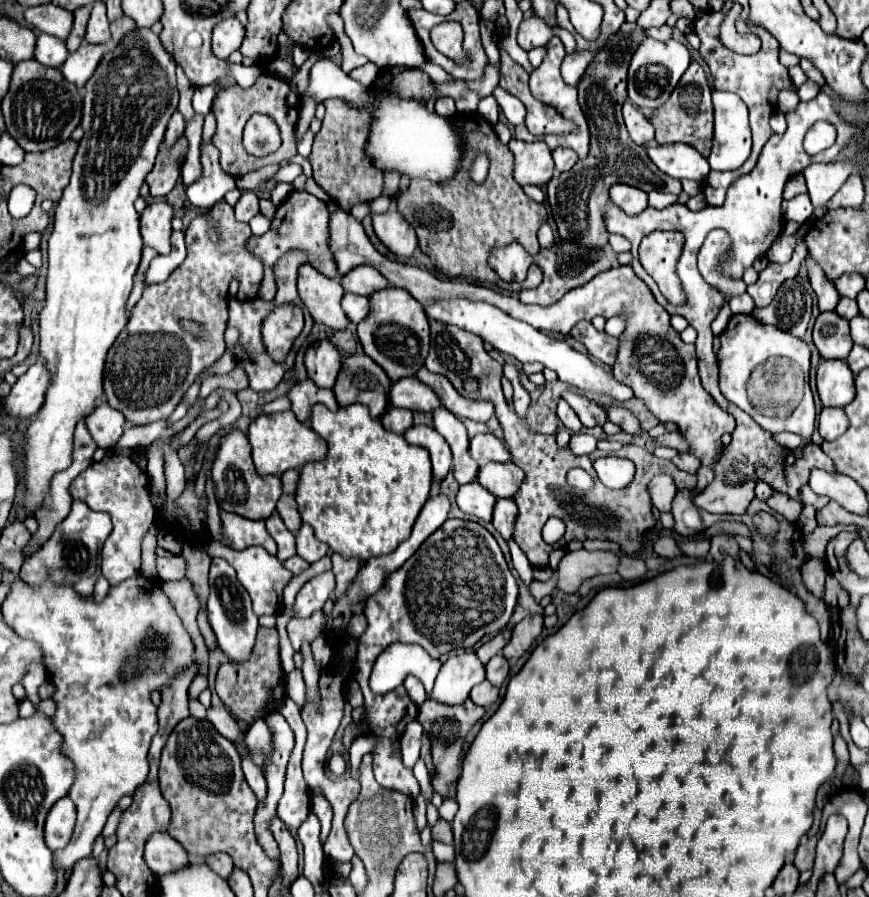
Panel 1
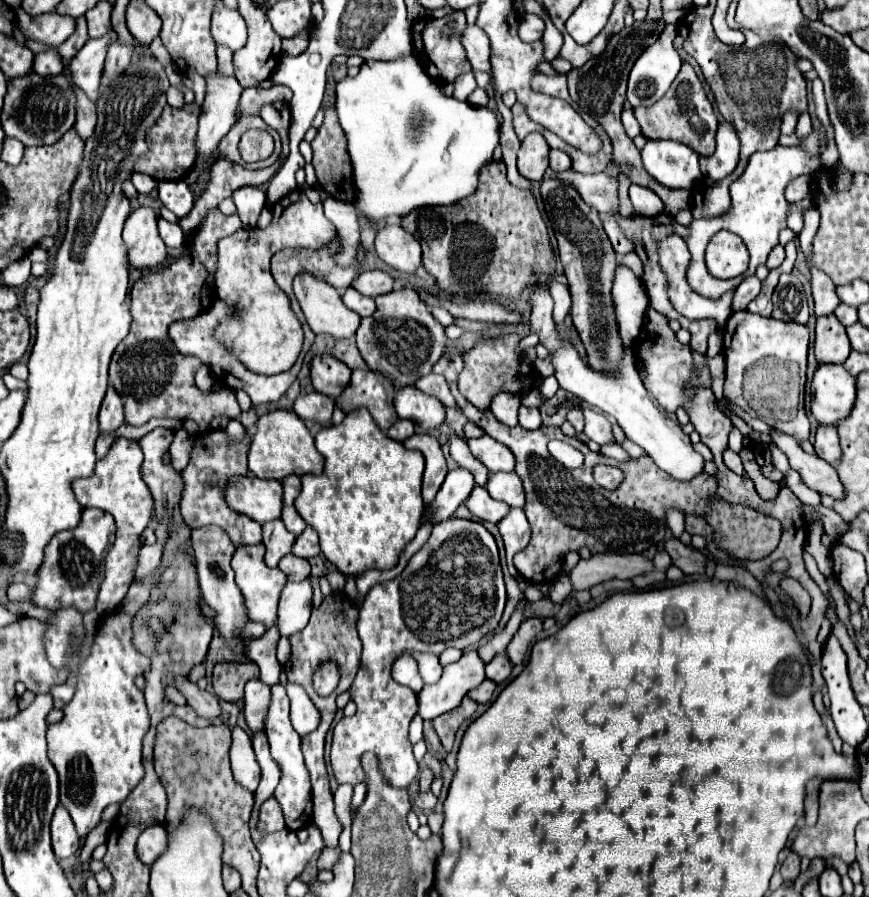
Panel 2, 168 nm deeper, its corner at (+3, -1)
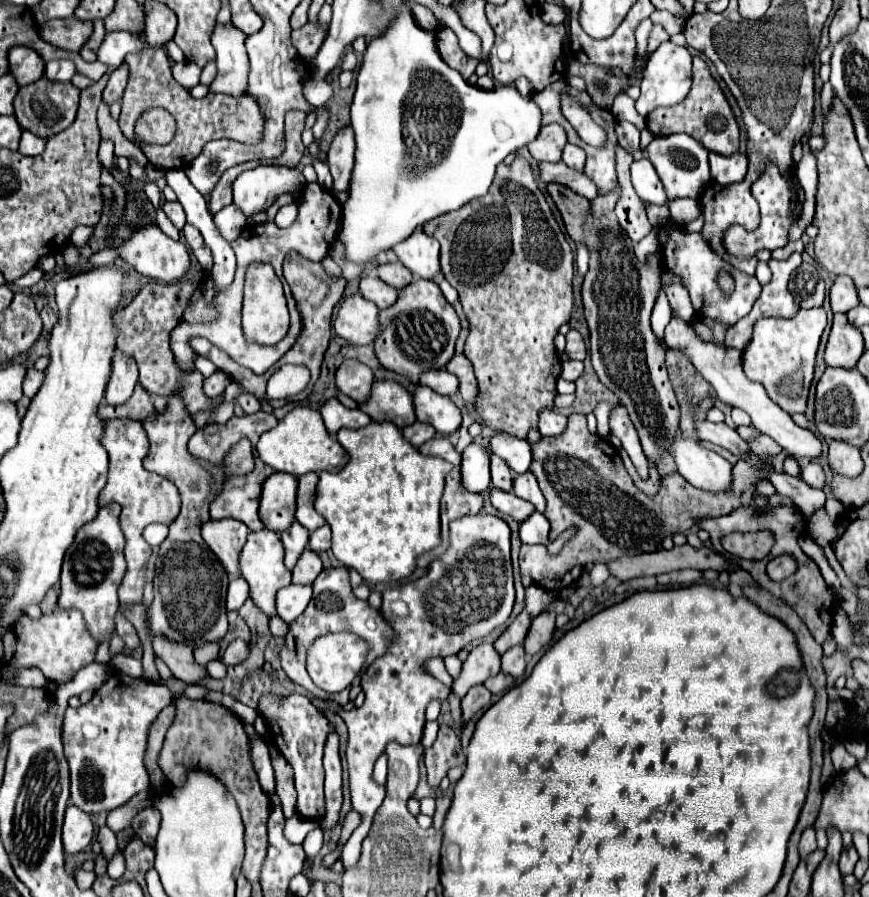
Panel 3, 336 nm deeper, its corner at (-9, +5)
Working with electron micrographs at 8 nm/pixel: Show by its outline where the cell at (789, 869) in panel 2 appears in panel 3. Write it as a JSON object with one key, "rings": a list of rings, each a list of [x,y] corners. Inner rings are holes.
{"rings":[[[806,828],[802,832],[802,838],[800,838],[800,858],[806,858],[808,854],[812,854],[816,850],[816,832],[814,828]]]}

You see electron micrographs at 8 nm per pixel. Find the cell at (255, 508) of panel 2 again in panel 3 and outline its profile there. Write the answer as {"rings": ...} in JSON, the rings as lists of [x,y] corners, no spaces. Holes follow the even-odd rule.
{"rings":[[[274,472],[262,486],[260,520],[264,528],[282,534],[296,520],[296,490],[298,478],[286,472]]]}

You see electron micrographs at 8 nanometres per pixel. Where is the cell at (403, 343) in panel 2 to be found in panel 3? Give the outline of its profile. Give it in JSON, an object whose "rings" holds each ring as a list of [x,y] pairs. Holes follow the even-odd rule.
{"rings":[[[414,280],[400,290],[394,306],[380,312],[382,334],[374,342],[374,352],[386,370],[418,382],[422,372],[444,368],[454,356],[454,342],[460,332],[460,320],[454,308],[442,296],[442,290],[432,280]]]}

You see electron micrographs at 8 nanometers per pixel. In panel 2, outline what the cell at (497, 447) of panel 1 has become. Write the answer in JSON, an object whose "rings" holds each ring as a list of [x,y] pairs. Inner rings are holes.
{"rings":[[[480,436],[480,438],[470,438],[468,446],[472,454],[490,470],[490,472],[512,472],[514,470],[514,456],[512,452],[496,442],[490,436]]]}

